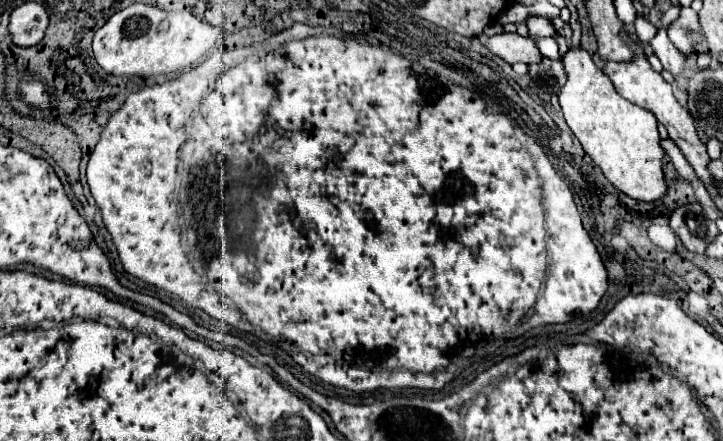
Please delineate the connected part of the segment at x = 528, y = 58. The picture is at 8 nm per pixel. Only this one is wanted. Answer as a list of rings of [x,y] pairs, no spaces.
[[[500,34],[500,36],[492,36],[492,38],[482,38],[486,48],[504,58],[508,64],[516,64],[516,62],[524,62],[524,64],[532,64],[532,62],[540,62],[542,54],[536,46],[536,42],[532,38],[520,36],[520,34]]]

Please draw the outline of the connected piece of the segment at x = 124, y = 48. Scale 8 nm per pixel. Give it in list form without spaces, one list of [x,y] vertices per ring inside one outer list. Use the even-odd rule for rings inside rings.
[[[130,4],[114,12],[110,20],[98,28],[92,48],[96,62],[114,76],[160,76],[180,72],[198,62],[222,38],[220,26],[202,22],[186,10],[160,10],[148,4]]]

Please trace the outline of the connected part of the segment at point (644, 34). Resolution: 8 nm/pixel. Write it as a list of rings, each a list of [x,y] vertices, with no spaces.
[[[636,16],[634,26],[636,26],[638,40],[644,44],[648,44],[648,40],[652,40],[652,36],[656,34],[656,26],[652,22],[648,22],[648,18],[644,18],[644,16]]]

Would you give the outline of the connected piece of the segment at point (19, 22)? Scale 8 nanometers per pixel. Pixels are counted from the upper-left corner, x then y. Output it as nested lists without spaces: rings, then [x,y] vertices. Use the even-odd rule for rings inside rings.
[[[24,2],[14,8],[10,14],[8,30],[12,34],[12,42],[22,48],[30,48],[42,42],[48,26],[48,14],[38,2]]]

